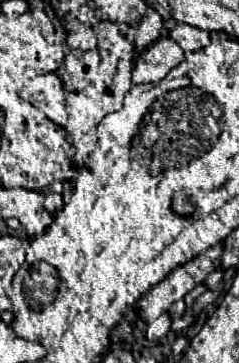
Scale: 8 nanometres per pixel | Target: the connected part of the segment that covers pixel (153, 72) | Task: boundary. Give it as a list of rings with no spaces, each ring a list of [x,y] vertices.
[[[160,36],[144,50],[138,50],[132,66],[132,82],[156,84],[164,80],[180,56],[182,56],[182,50],[168,36]]]

